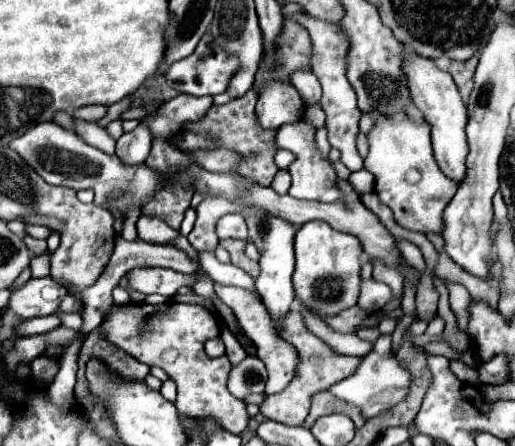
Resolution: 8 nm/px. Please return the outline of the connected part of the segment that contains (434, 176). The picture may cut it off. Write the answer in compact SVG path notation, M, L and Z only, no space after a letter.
M384 117L368 135L368 157L364 169L376 177L376 193L394 211L398 225L410 231L442 233L444 207L456 195L458 185L448 179L434 161L428 123L414 123L410 117L394 121Z

